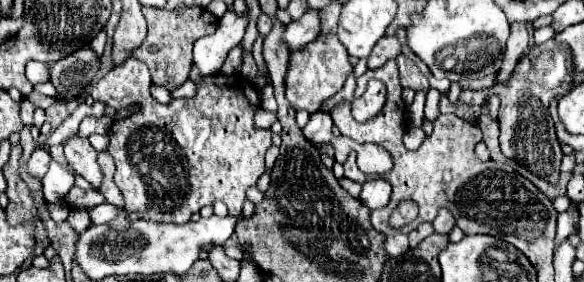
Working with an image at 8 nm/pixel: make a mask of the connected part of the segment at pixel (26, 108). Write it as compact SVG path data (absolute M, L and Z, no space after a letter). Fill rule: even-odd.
M23 100L20 106L21 122L23 122L24 126L26 127L32 126L35 104L31 104L31 101Z

